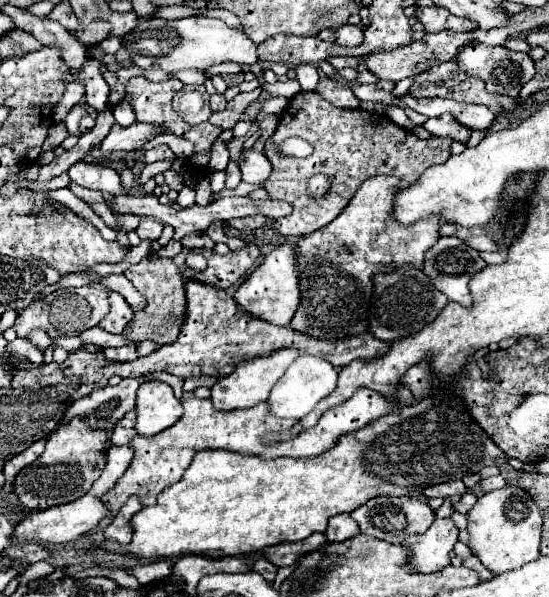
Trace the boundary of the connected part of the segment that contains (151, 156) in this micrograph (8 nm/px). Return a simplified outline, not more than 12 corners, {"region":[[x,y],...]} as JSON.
{"region":[[165,144],[146,151],[144,161],[154,163],[176,156]]}

